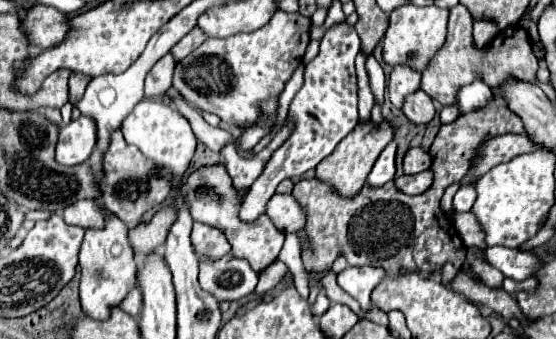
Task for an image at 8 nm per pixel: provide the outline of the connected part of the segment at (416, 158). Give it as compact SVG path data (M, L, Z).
M413 147L405 153L405 159L403 159L403 169L405 169L405 175L415 175L415 173L421 173L421 171L427 171L431 167L431 157L427 151L423 151L421 147Z

